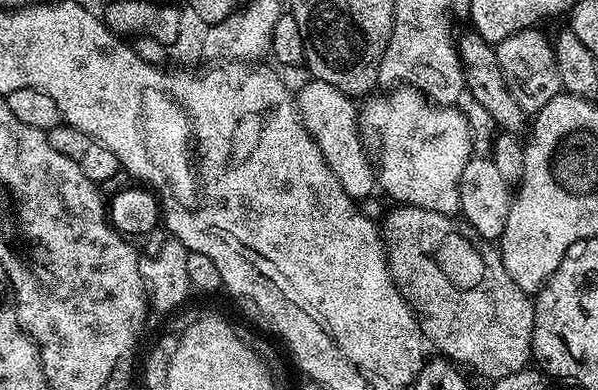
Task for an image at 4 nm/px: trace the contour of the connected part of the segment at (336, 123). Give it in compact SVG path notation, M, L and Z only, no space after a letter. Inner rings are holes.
M307 80L297 90L299 116L303 119L303 127L311 134L311 139L321 148L321 156L325 156L325 164L333 168L333 176L341 180L341 188L350 198L362 200L377 190L377 170L373 165L372 155L363 144L363 135L359 132L360 111L354 106L352 95L333 88L333 84Z

